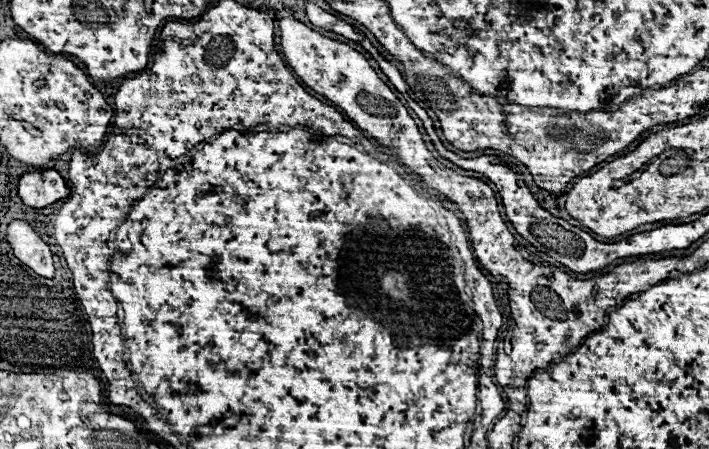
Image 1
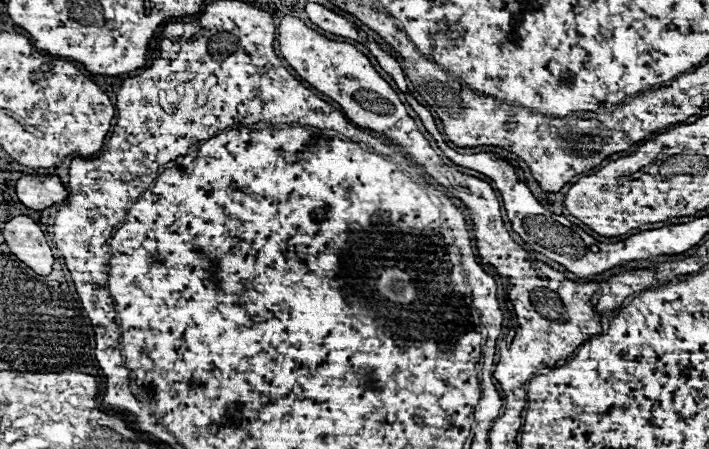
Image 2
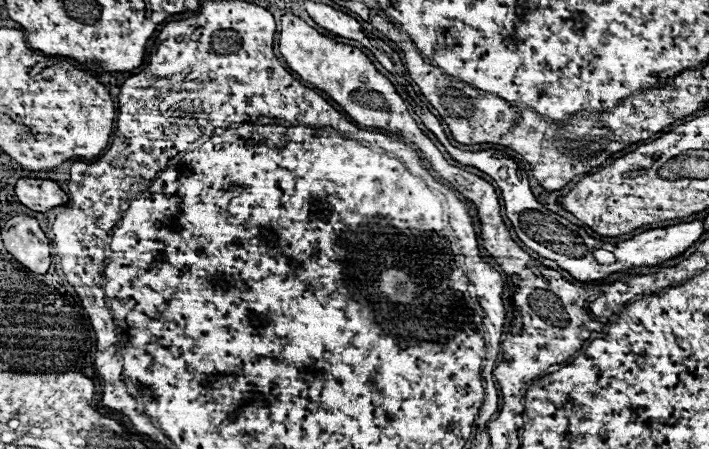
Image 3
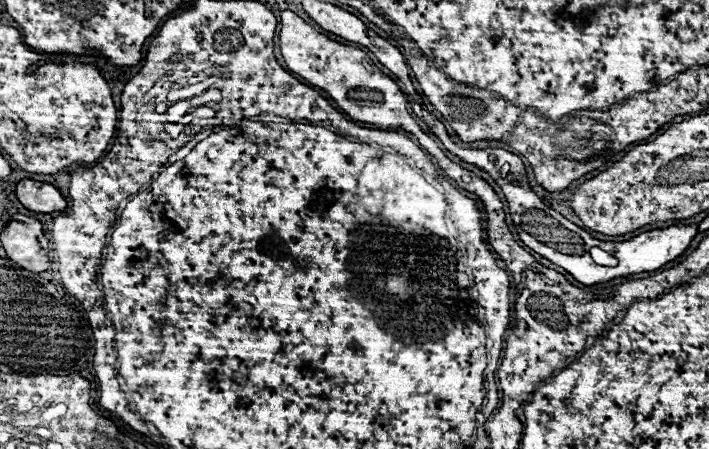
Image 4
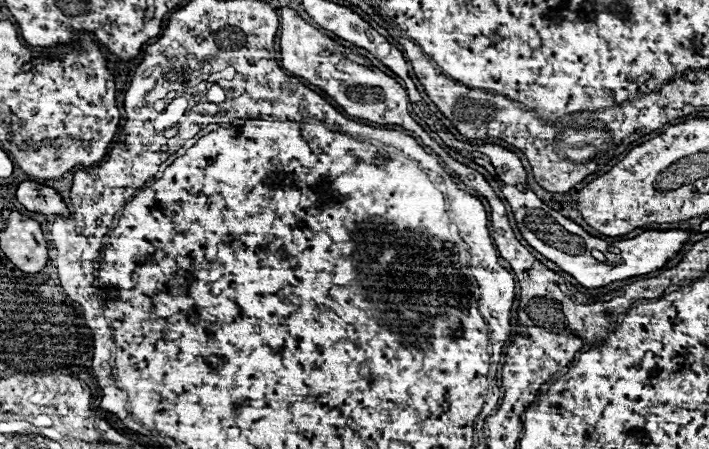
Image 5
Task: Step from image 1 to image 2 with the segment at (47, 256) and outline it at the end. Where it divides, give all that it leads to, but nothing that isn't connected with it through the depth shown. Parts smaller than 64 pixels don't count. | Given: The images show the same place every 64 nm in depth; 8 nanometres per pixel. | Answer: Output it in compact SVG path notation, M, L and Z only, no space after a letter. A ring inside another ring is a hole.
M16 216L10 222L6 222L4 230L4 240L10 248L10 252L30 266L36 274L48 276L52 270L52 250L44 238L44 232L40 226L28 218L28 216Z

